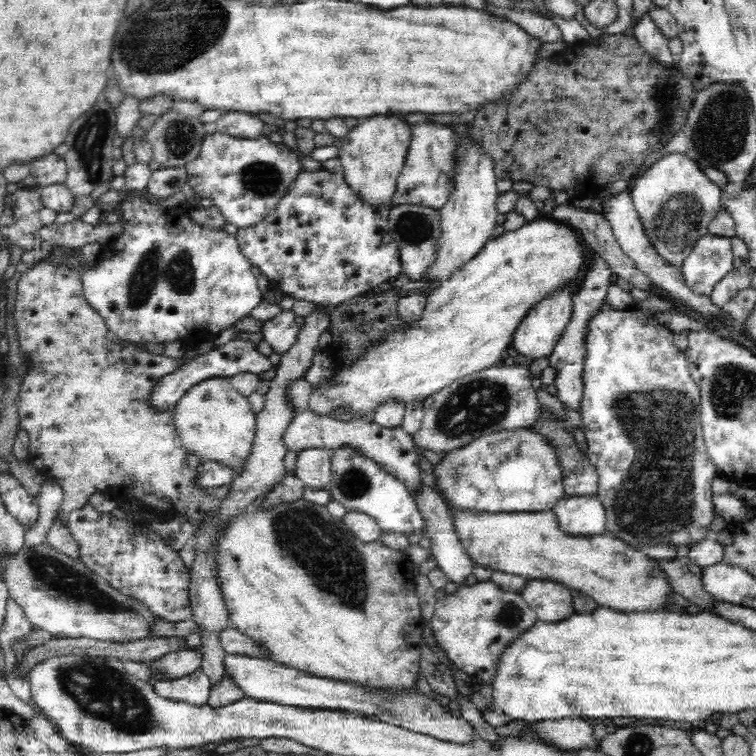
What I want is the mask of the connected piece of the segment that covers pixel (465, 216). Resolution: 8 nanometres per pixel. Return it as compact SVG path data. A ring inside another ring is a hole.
M470 123L465 124L440 124L440 125L452 125L456 127L456 152L452 152L452 155L456 155L456 168L452 172L452 192L448 194L448 200L446 204L440 208L439 213L441 216L441 237L437 242L437 249L435 254L435 263L428 267L426 274L423 278L431 282L431 288L438 288L444 280L448 280L448 276L452 276L452 272L456 272L456 268L462 268L464 264L468 264L468 260L472 260L472 256L476 256L476 252L480 252L480 248L484 248L484 244L492 237L492 230L496 224L496 216L499 212L496 208L496 201L501 192L496 189L496 178L494 172L494 165L491 156L488 156L487 148L483 148L481 137L476 137L477 131L474 132L474 136L471 136L471 132L467 132L467 126Z

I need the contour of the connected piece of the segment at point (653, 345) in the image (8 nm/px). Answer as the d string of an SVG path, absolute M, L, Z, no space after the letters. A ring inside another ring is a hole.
M604 303L599 310L600 312L598 312L596 316L592 317L590 324L588 324L588 334L586 334L586 359L584 359L583 364L584 393L582 393L582 396L580 396L580 410L578 410L578 412L580 413L583 422L584 434L588 443L588 461L590 461L590 464L597 470L597 475L599 476L597 496L599 496L600 502L605 508L605 530L609 530L614 536L619 536L620 540L626 540L628 544L635 544L638 547L641 547L644 544L648 544L648 546L658 546L658 544L673 544L677 547L685 544L686 546L691 547L693 544L696 544L698 540L704 540L704 538L706 538L706 534L708 534L708 530L710 530L710 524L712 524L712 518L714 518L715 514L714 505L712 505L712 481L714 478L719 476L719 472L717 471L716 465L712 463L712 458L710 458L708 452L706 451L700 420L700 392L698 387L696 387L696 381L692 380L692 377L690 377L687 365L688 357L686 357L686 352L680 351L680 349L674 345L672 331L670 331L668 327L659 324L654 317L648 317L647 312L642 312L640 309L614 310L612 306L608 305L608 303Z

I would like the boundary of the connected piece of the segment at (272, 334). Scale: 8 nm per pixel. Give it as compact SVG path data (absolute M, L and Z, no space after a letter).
M292 309L283 310L272 321L264 322L261 326L260 333L262 333L263 341L270 345L273 353L284 355L296 343L300 333L296 317Z

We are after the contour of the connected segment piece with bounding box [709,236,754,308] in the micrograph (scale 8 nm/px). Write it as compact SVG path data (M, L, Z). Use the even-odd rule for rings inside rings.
M737 236L732 237L730 243L737 265L714 286L714 290L709 296L712 304L718 308L728 304L740 290L750 287L750 281L754 278L752 267L748 267L748 245Z

